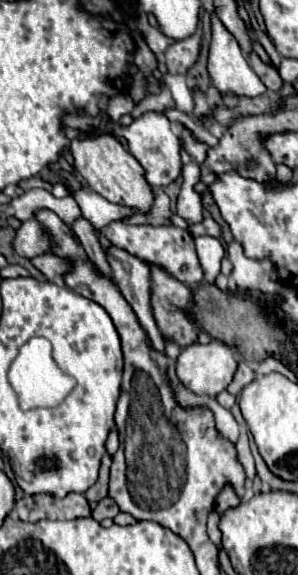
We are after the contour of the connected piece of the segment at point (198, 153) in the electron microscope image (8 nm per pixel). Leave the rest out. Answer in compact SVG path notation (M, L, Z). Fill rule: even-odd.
M181 126L181 146L183 146L183 148L187 150L187 154L189 154L193 160L197 160L199 164L205 160L205 154L207 154L207 150L209 150L209 146L203 144L203 142L199 142L199 140L193 136L193 132L187 130L185 126Z

